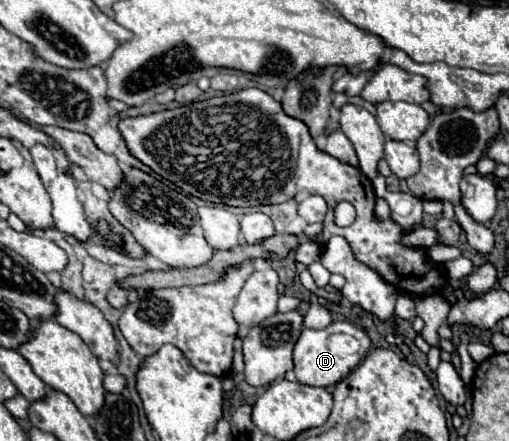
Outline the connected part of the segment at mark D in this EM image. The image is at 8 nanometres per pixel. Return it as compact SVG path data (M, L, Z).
M333 321L325 329L303 329L299 341L293 349L295 377L299 383L313 387L333 387L337 385L353 367L361 363L371 347L369 335L349 321Z

